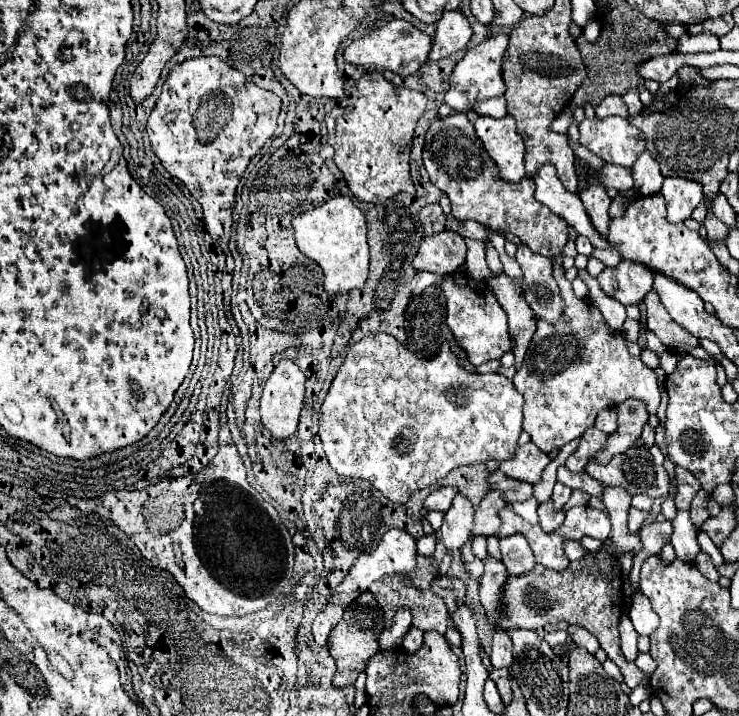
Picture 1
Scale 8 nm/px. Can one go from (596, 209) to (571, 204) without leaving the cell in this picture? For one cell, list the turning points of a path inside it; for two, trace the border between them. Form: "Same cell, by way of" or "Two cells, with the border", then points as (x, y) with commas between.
Two cells, with the border (578, 192), (579, 197), (583, 202), (583, 207), (585, 208), (587, 215), (589, 215), (590, 222), (593, 224), (594, 230), (603, 239), (608, 239)

